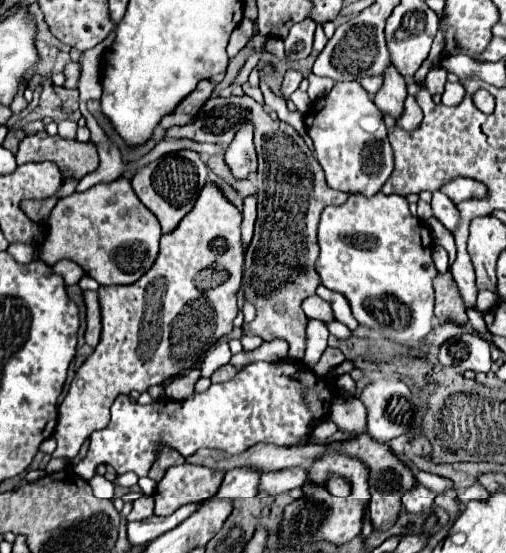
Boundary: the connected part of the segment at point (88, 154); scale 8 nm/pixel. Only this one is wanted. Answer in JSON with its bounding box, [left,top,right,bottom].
[18,132,98,178]

